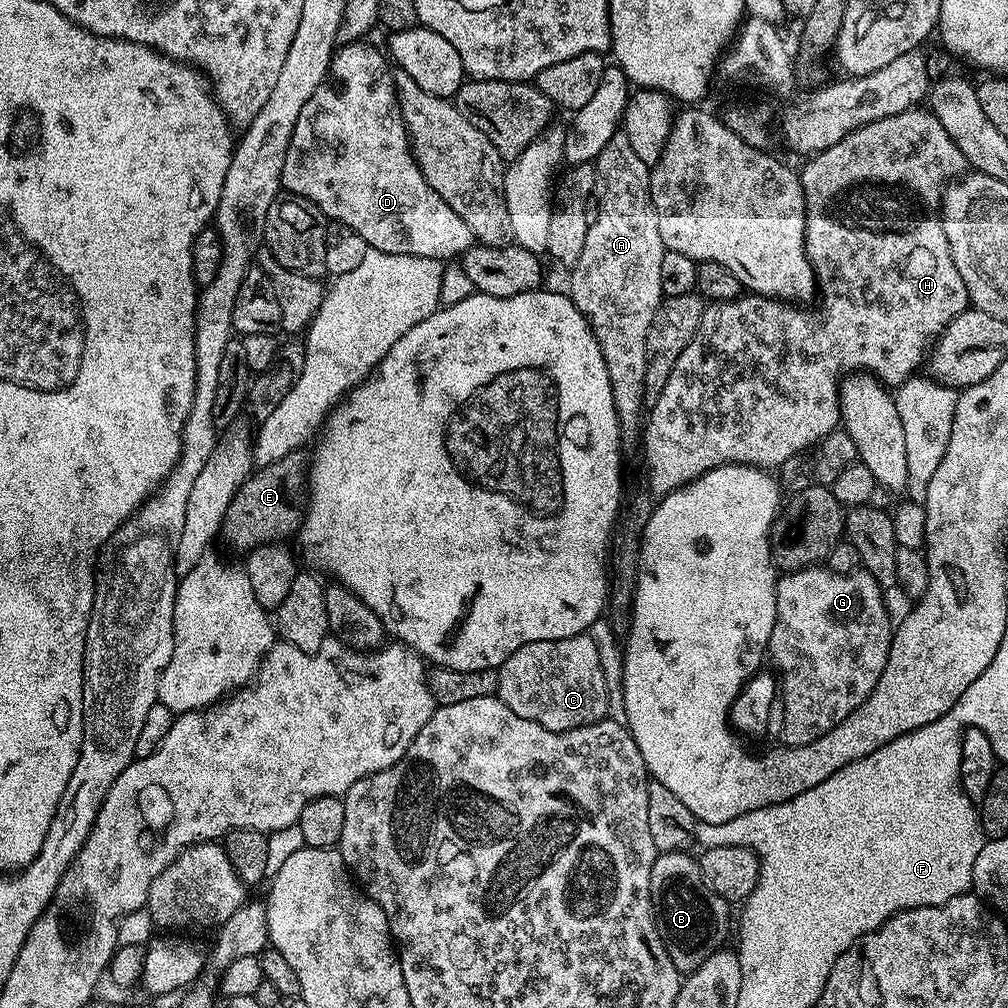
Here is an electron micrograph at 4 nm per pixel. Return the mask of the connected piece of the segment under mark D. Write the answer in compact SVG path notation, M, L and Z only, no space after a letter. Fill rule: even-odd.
M348 42L337 47L330 65L330 76L332 80L336 79L340 83L340 88L322 86L310 98L310 102L306 102L306 106L302 106L302 114L298 114L298 122L294 122L294 132L290 138L290 144L284 152L282 178L280 179L283 191L294 196L304 196L310 202L314 202L314 206L318 206L318 210L322 210L324 217L329 221L350 226L350 230L354 230L354 234L359 234L368 247L374 250L382 250L386 254L414 254L422 258L434 258L441 262L451 261L448 260L451 256L463 257L464 253L474 244L470 226L466 226L466 222L462 222L462 218L458 218L458 214L454 214L454 210L450 210L450 206L446 206L440 201L438 194L426 182L422 170L417 166L416 160L412 156L412 150L408 146L408 130L404 127L400 108L396 104L396 86L392 83L389 69L384 69L386 56L383 51L381 52L376 48L371 48L368 42Z

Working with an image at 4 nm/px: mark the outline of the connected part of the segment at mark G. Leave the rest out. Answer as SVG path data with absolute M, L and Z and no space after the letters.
M805 566L796 572L781 575L776 582L776 621L774 630L770 634L767 655L776 663L775 671L778 673L778 692L785 704L785 728L782 737L783 743L788 746L803 746L822 738L842 718L846 718L874 690L878 678L882 678L882 670L888 661L890 646L892 645L892 634L894 631L894 620L888 617L888 608L884 605L885 589L880 587L879 582L868 572L863 570L849 570L844 573L836 573L827 566Z

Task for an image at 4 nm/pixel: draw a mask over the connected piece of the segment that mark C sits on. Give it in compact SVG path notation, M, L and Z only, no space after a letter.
M588 634L530 642L514 650L514 654L510 654L510 658L506 658L506 662L502 662L496 672L496 696L503 704L510 706L510 710L514 710L518 718L530 718L530 722L538 722L538 726L555 732L593 724L608 715L606 683L598 648Z

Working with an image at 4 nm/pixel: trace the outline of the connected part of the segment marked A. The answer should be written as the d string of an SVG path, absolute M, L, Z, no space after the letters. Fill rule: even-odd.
M617 130L613 137L606 142L606 146L602 146L602 154L598 154L598 158L594 162L596 166L596 190L594 193L595 203L598 205L595 216L591 217L588 225L588 233L586 234L586 242L582 242L582 254L578 258L578 262L571 269L572 272L572 292L570 299L574 302L577 313L584 317L585 325L590 329L592 339L598 342L600 347L600 356L606 358L606 374L608 375L608 390L614 398L614 410L618 421L618 440L621 445L637 443L638 437L642 432L642 413L646 408L646 397L644 394L644 379L646 378L646 334L650 334L650 322L654 322L654 314L660 309L661 300L665 299L662 290L662 254L666 251L662 238L658 234L658 218L656 211L652 205L652 195L650 194L650 165L642 162L642 158L638 158L638 154L634 154L634 150L630 147L630 138L626 138L626 134L622 130Z

